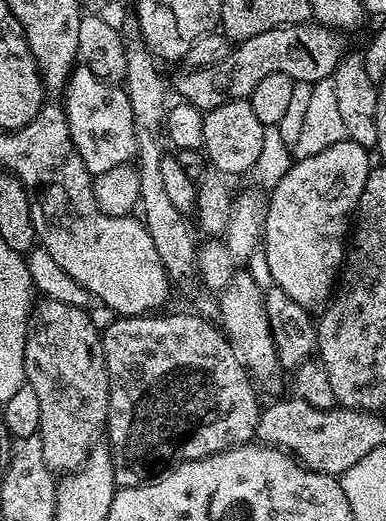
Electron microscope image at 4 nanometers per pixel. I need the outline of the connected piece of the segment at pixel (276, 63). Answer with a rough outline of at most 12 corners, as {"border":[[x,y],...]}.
{"border":[[284,25],[186,68],[171,85],[203,111],[249,98],[266,75],[332,77],[336,29]]}

